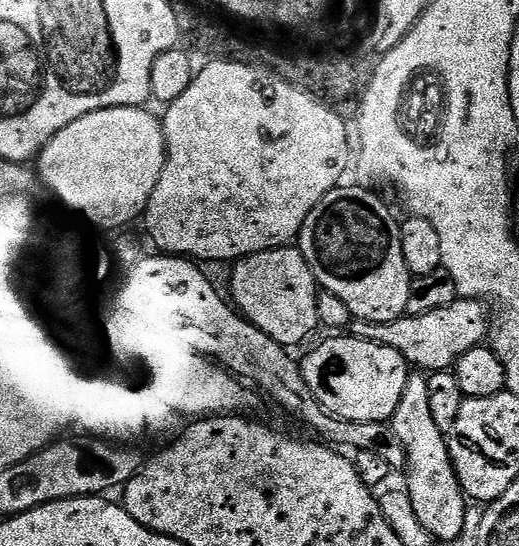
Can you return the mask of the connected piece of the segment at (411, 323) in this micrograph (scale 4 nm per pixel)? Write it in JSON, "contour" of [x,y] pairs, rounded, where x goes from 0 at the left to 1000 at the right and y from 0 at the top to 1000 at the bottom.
{"contour":[[[882,546],[869,560],[854,560],[854,568],[830,568],[830,575],[813,579],[782,575],[744,593],[711,593],[703,586],[682,584],[676,608],[696,623],[769,641],[769,648],[776,648],[780,661],[798,676],[832,685],[871,676],[882,656],[900,648],[900,641],[936,628],[946,608],[946,571],[934,564],[940,562],[925,549]]]}

